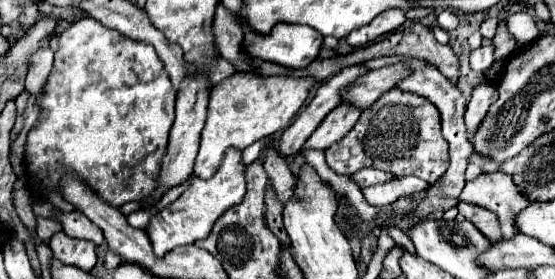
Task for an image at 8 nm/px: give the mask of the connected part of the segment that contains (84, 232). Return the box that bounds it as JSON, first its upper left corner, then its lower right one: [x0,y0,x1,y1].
[58,211,104,245]

